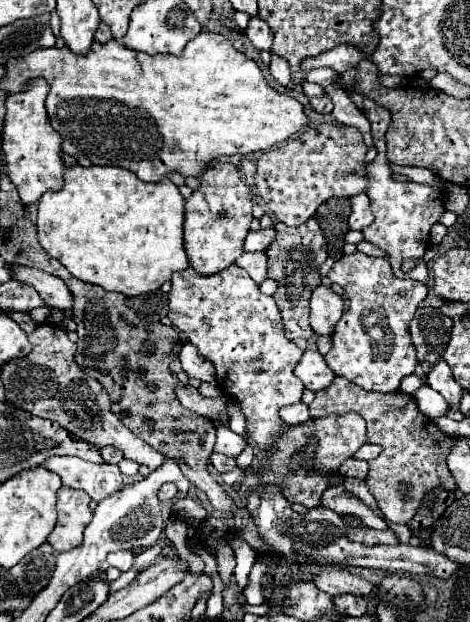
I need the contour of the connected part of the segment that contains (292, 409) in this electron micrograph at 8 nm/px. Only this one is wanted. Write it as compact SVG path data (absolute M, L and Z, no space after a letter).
M299 402L297 406L289 406L285 410L281 410L281 418L285 418L285 422L289 422L289 426L293 424L303 424L307 420L311 420L311 414L309 414L309 406Z

